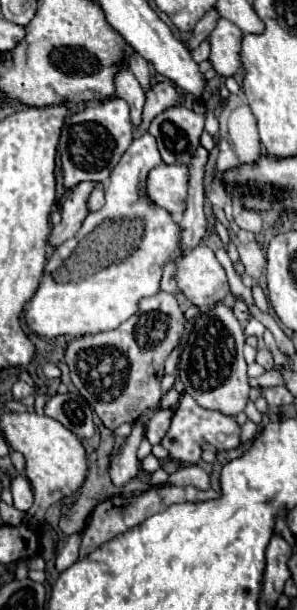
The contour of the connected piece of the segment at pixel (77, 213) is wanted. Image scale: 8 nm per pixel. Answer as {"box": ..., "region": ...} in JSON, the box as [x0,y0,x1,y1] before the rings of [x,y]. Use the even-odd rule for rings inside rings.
{"box":[47,183,97,249],"region":[[[79,183],[65,199],[63,207],[61,207],[61,223],[59,225],[53,225],[51,227],[51,233],[49,233],[49,239],[47,243],[57,249],[63,241],[75,237],[75,233],[79,231],[83,219],[87,217],[89,209],[87,209],[87,197],[89,193],[95,189],[97,185],[91,185],[91,183]]]}

